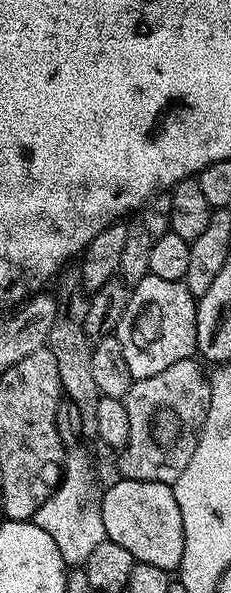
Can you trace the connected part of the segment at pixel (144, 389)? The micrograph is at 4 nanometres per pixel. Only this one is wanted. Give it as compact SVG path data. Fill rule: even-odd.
M191 357L168 365L156 377L131 382L124 400L128 409L128 441L118 459L117 474L121 478L172 485L188 469L210 407L210 381L205 369L197 358Z

